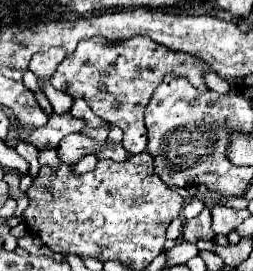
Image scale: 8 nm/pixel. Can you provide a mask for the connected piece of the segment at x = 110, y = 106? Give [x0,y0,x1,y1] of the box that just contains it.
[51,36,211,154]

